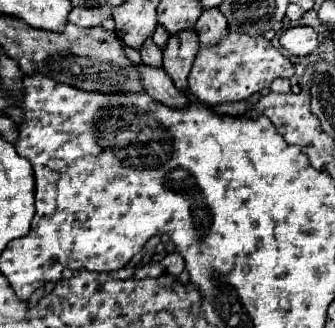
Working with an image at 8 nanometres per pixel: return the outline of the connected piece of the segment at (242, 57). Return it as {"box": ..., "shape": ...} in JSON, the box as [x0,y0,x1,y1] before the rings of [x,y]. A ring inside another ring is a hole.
{"box":[188,32,294,106],"shape":[[[228,32],[220,42],[212,46],[202,46],[194,58],[188,88],[190,92],[208,106],[222,104],[222,102],[238,102],[246,100],[248,96],[270,88],[276,78],[290,80],[294,76],[294,64],[282,56],[270,40],[264,36],[252,38],[240,32]]]}

